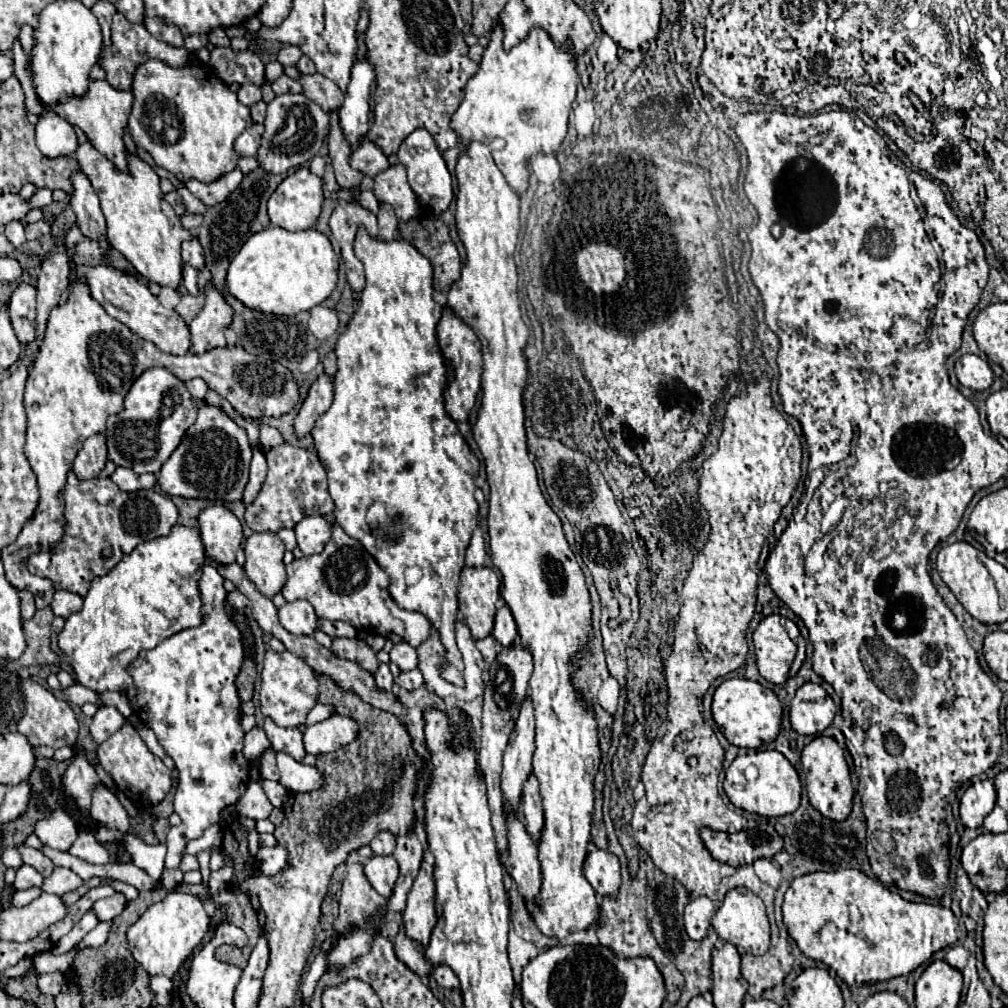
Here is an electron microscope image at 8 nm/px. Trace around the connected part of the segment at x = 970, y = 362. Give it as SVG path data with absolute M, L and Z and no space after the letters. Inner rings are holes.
M965 354L955 362L955 376L961 386L979 392L987 390L993 384L993 372L989 364L975 354Z

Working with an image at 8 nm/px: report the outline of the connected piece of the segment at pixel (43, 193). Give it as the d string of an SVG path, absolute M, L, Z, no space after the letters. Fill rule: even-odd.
M41 188L37 190L37 194L29 200L29 206L31 208L43 208L43 206L49 206L53 202L53 198L51 198L51 190L47 190L47 188Z

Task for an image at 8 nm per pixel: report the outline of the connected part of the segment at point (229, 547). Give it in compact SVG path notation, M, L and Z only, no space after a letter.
M223 504L205 508L197 520L207 558L221 566L233 564L235 554L243 542L241 522Z

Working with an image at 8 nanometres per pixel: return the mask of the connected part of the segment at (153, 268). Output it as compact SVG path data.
M89 142L77 148L75 158L81 170L91 178L91 184L95 186L95 192L101 200L101 210L107 220L107 236L111 246L119 250L139 274L147 276L151 282L159 286L169 286L177 290L183 280L181 244L185 240L191 240L193 236L191 230L181 226L181 218L163 200L159 176L153 172L153 168L141 158L133 158L129 154L131 174L123 174Z

